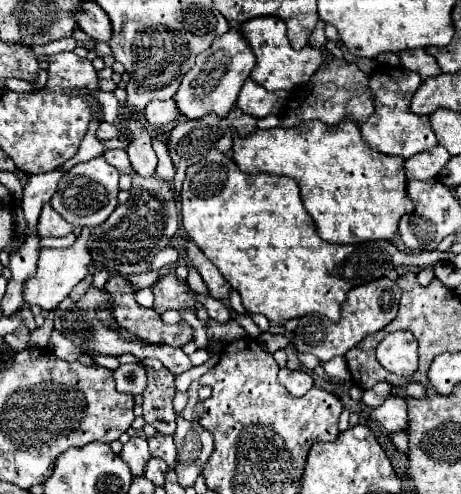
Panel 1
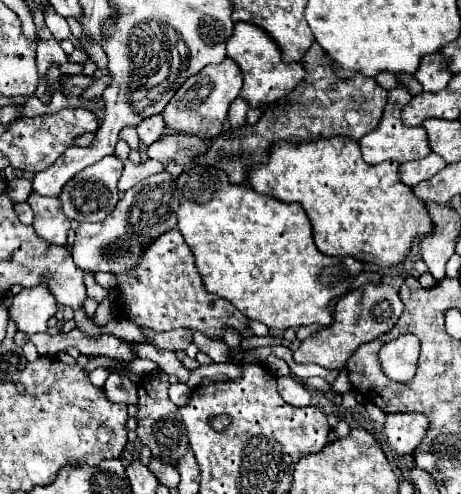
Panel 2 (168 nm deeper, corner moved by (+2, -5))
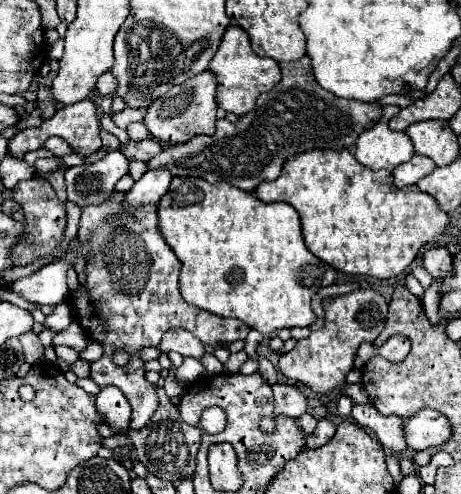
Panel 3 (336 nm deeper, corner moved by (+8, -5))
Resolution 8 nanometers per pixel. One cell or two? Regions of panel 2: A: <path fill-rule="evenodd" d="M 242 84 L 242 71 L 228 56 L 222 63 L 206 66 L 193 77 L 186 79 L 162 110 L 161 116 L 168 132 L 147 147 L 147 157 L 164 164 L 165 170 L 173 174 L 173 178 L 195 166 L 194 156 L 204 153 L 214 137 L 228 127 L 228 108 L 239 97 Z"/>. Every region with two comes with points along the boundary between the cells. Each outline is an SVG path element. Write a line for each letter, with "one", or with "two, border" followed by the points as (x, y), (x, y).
A: two, border (168, 131), (189, 133), (200, 138), (207, 137), (212, 139)

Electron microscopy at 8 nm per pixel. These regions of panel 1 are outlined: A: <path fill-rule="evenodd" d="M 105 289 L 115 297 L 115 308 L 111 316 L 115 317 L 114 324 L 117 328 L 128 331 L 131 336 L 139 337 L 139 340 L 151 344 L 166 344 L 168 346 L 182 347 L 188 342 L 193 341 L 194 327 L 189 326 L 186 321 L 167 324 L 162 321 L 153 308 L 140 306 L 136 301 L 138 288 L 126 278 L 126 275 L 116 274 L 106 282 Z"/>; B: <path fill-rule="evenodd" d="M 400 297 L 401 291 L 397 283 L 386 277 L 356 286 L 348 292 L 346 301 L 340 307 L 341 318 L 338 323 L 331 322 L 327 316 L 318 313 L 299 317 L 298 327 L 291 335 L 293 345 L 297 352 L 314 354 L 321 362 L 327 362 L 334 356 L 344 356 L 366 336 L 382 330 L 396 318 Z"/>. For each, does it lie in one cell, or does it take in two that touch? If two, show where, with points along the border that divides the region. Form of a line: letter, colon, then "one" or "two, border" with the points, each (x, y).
A: one
B: one

